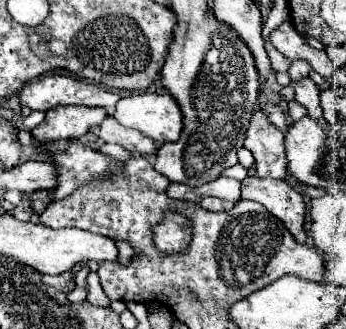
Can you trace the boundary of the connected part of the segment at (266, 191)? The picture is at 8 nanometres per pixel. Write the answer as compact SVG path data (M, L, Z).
M245 177L241 183L241 197L253 199L267 207L285 227L293 233L299 243L305 243L305 203L299 191L295 191L285 179L259 179Z

